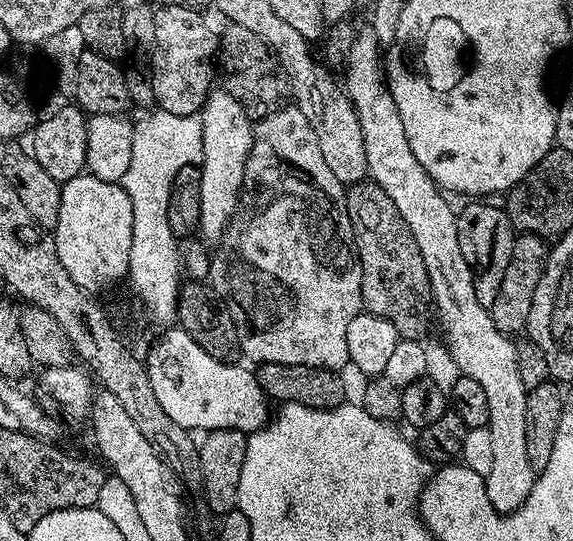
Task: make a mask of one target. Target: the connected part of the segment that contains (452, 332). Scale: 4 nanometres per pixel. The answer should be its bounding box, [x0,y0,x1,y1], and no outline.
[344,28,536,514]

